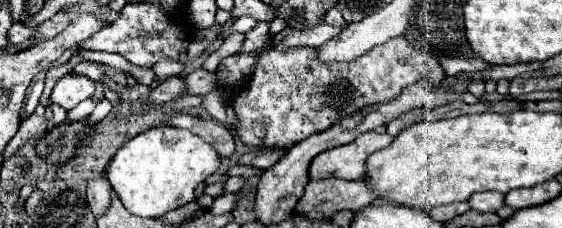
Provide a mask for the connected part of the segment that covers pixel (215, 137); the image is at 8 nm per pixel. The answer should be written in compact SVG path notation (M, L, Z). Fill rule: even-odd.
M176 114L176 116L168 118L166 124L192 130L204 142L212 144L214 150L220 156L230 156L234 152L234 136L232 136L232 132L226 126L222 126L222 124L214 122L214 120L204 120L204 118L192 118L192 116L186 116L186 114Z

